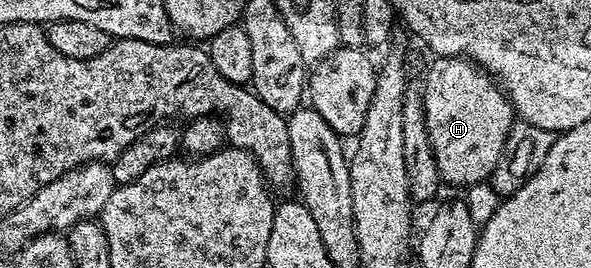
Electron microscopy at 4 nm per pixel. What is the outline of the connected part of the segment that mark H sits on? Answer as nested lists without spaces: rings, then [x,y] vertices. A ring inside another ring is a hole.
[[[438,56],[430,61],[419,99],[441,179],[446,185],[484,184],[495,170],[495,162],[499,162],[499,154],[515,122],[513,107],[493,77],[472,60]]]

